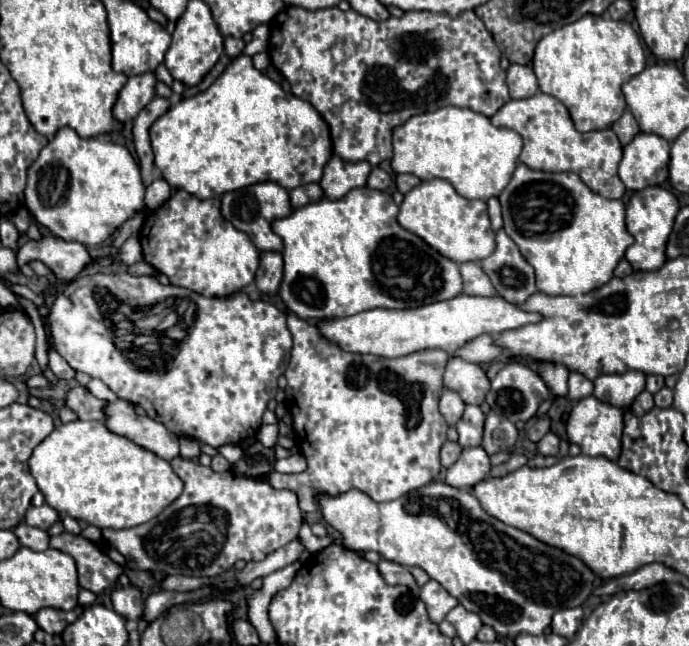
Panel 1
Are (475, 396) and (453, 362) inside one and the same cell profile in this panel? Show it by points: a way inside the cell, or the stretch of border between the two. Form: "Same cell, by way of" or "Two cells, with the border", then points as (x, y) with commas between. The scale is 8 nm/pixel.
Same cell, by way of (465, 376)

